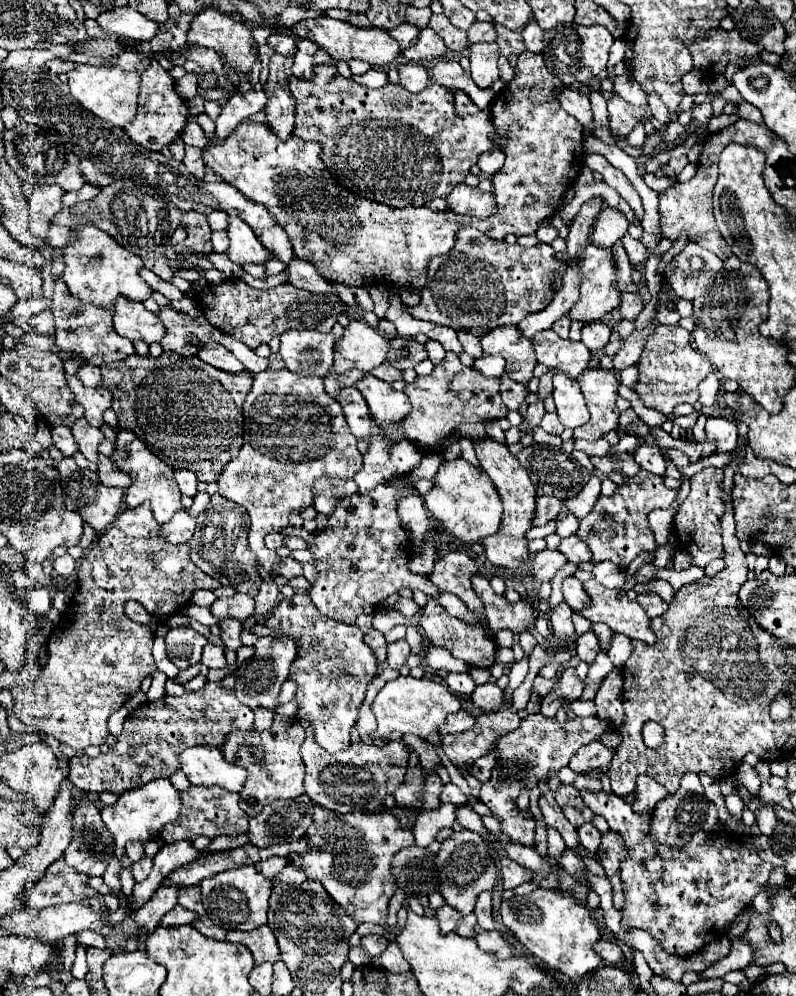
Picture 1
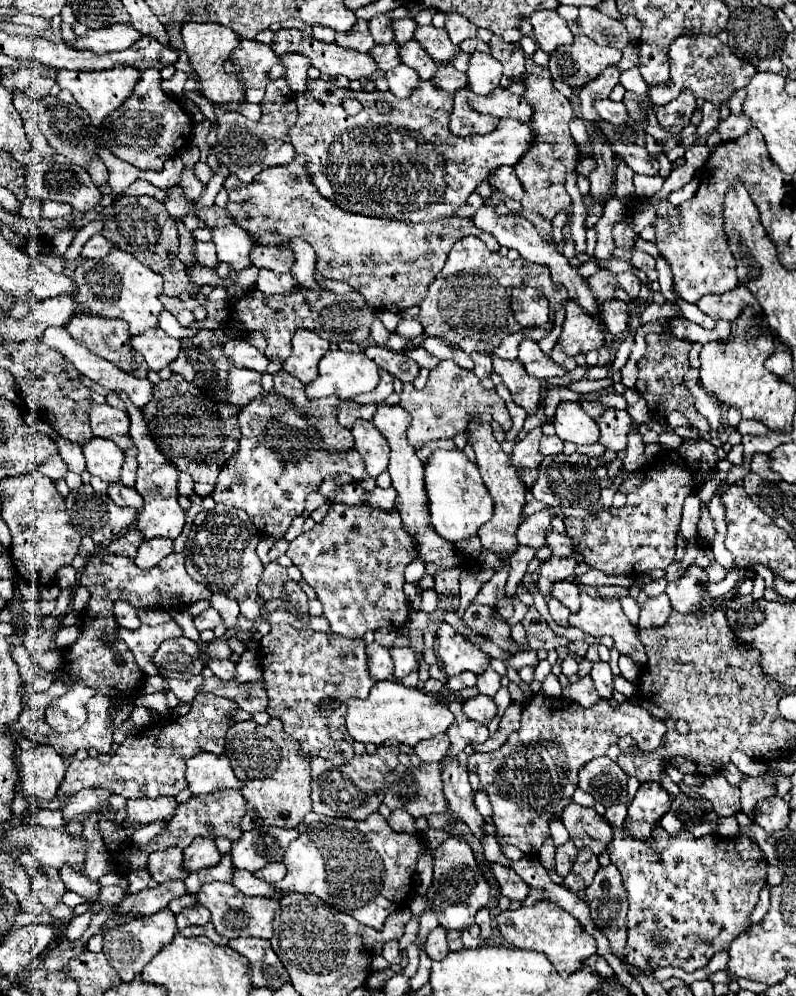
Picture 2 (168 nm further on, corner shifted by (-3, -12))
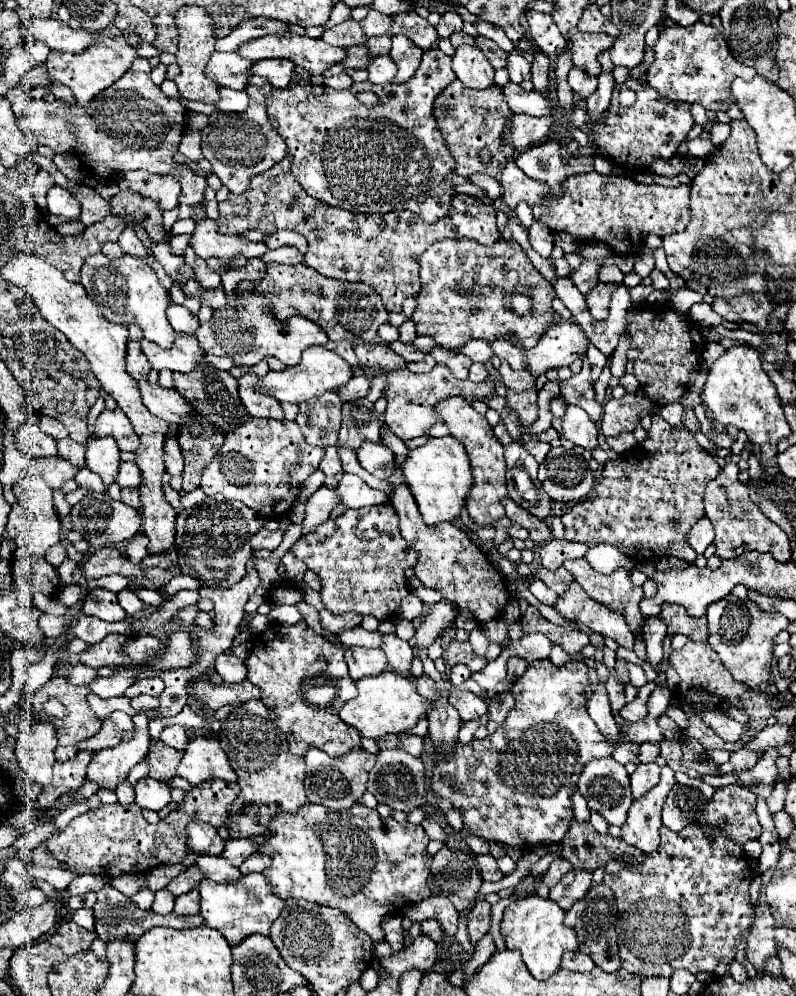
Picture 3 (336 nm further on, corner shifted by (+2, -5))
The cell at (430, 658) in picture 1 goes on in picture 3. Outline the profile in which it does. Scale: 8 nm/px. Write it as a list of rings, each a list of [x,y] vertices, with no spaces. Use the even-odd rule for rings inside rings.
[[[454,665],[454,667],[450,669],[450,681],[452,681],[452,685],[460,685],[460,683],[466,681],[470,675],[472,675],[472,671],[470,671],[466,665]]]

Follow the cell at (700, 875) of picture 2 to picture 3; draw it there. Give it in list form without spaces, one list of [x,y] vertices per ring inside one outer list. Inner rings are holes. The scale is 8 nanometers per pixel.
[[[696,823],[688,824],[677,833],[662,826],[660,846],[652,855],[644,855],[640,863],[620,863],[612,859],[612,863],[604,865],[604,883],[610,885],[618,899],[618,947],[622,967],[628,973],[640,977],[670,977],[676,969],[688,969],[694,975],[700,971],[714,973],[718,963],[734,961],[738,941],[744,941],[752,927],[754,911],[748,899],[748,887],[756,871],[740,843],[732,843],[719,827],[717,833],[714,827],[711,829],[713,839],[707,838],[705,827]]]

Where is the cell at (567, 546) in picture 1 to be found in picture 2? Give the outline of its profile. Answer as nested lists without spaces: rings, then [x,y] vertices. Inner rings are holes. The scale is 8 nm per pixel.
[[[547,530],[545,534],[545,540],[547,540],[547,546],[549,550],[553,552],[553,556],[573,556],[573,542],[567,534],[559,534],[555,530]]]

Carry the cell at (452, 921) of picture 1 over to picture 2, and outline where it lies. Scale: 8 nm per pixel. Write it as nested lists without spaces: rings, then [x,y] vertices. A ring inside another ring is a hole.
[[[441,926],[431,930],[431,934],[427,936],[427,942],[425,942],[425,954],[431,960],[441,960],[441,958],[445,958],[445,954],[449,954],[447,930],[443,930]]]

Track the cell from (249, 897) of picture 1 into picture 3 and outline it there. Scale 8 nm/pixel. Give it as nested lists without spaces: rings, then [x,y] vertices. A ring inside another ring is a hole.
[[[250,873],[236,883],[214,883],[204,879],[200,883],[200,915],[210,929],[220,931],[230,945],[236,945],[248,935],[268,935],[272,921],[280,915],[284,901],[270,893],[268,879],[262,873]]]

